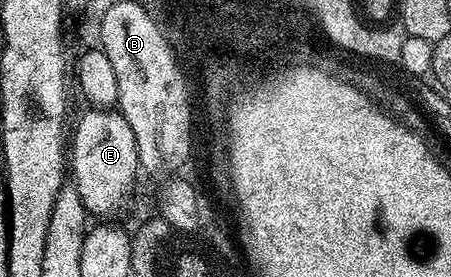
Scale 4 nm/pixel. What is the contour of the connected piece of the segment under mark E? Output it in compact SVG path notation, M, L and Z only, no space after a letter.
M90 107L77 120L77 129L71 132L71 151L67 156L67 164L71 169L71 183L79 190L79 198L83 198L83 206L90 217L113 218L113 215L126 207L127 201L134 195L133 183L137 180L139 165L137 163L137 143L131 125L119 110L113 108Z

